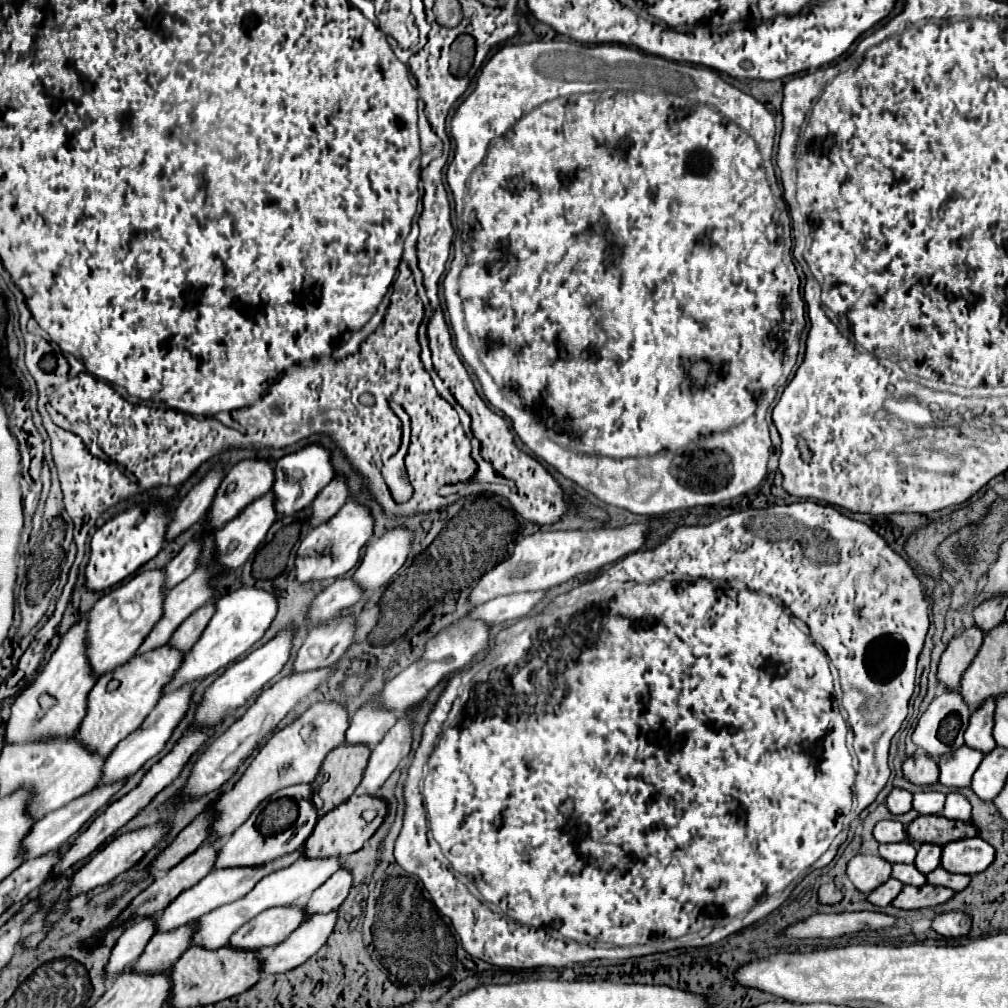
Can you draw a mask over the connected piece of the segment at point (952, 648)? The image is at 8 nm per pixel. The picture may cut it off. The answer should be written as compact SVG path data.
M977 625L961 631L957 637L951 639L951 643L947 645L947 649L941 655L939 673L937 673L939 681L945 687L949 687L949 689L959 687L963 671L975 659L981 643L983 643L983 631Z

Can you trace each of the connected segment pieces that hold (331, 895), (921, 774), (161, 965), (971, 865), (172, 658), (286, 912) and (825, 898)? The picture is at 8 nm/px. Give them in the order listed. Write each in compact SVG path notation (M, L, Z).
M339 869L333 873L307 901L307 917L313 913L329 913L337 909L349 895L353 885L353 875L349 869Z
M917 753L903 763L903 773L905 773L905 779L915 785L933 785L937 783L939 767L937 767L937 761L927 753Z
M197 921L181 925L179 929L155 933L135 963L137 971L169 971L171 965L185 953L185 949L191 947L193 935L197 933L195 923Z
M973 837L943 845L941 865L951 873L975 875L985 871L993 863L993 859L995 849L987 845L987 841L983 841L981 837Z
M167 643L147 653L135 655L127 663L99 677L97 685L89 693L87 715L77 731L77 737L85 745L91 745L93 751L109 755L115 749L115 745L123 741L129 733L133 733L149 715L149 711L157 705L159 697L163 695L163 689L173 681L175 673L183 665L183 659L185 653Z
M273 907L261 911L231 935L229 945L247 951L259 951L263 947L285 941L305 919L305 907Z
M825 883L819 887L819 901L821 903L829 903L829 905L835 905L843 899L839 887L835 883Z

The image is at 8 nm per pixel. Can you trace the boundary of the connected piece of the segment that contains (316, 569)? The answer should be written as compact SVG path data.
M349 499L329 521L317 525L311 529L305 539L301 541L297 549L297 559L295 559L295 569L297 569L297 579L307 583L307 581L321 581L321 579L335 579L345 573L349 573L357 561L359 561L359 551L365 543L373 539L373 515L371 509L357 499Z

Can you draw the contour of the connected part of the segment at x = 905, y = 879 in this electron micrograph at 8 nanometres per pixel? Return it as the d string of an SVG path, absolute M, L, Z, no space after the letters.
M895 863L891 877L899 879L905 885L915 885L915 887L921 887L927 883L927 877L915 865L905 865L905 863Z

